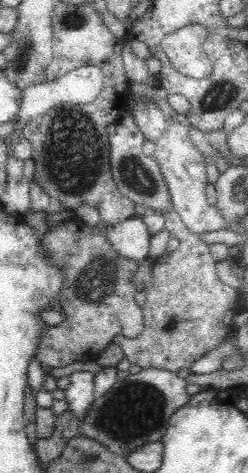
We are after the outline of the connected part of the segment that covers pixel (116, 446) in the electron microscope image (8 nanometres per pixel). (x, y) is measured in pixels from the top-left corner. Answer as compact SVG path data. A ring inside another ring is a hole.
M159 368L142 369L136 374L130 374L123 380L118 380L115 386L105 396L96 397L89 412L80 421L79 430L95 442L103 444L117 456L129 456L143 445L162 439L169 419L178 408L190 401L185 391L187 384L201 382L189 373L185 378Z

